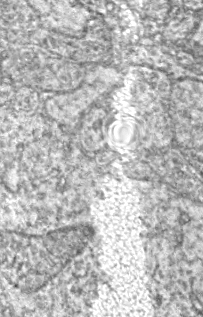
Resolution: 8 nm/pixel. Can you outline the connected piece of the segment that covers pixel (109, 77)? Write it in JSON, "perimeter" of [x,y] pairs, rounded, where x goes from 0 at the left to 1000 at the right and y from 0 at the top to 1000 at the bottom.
{"perimeter":[[[414,205],[399,268],[350,290],[207,297],[202,350],[374,438],[409,363],[601,252],[591,215],[547,205]]]}

